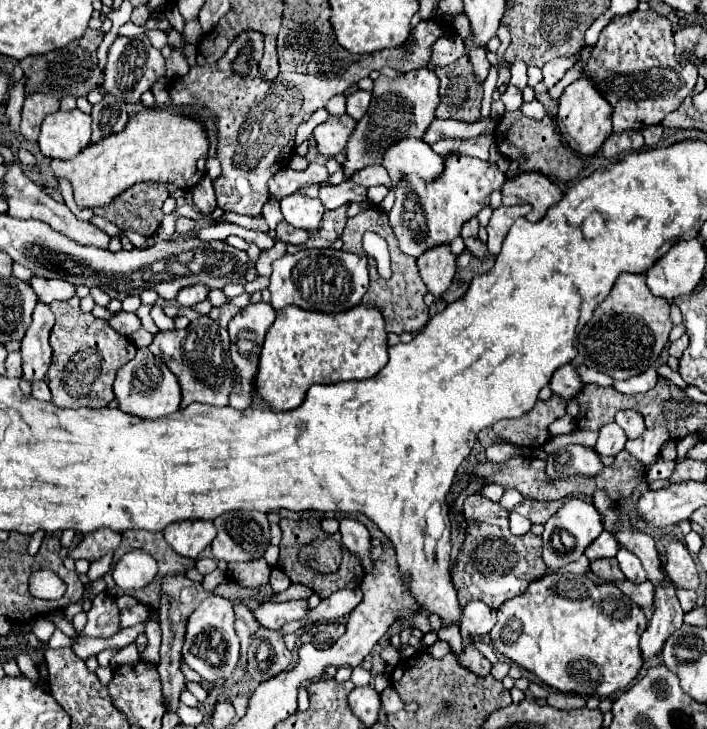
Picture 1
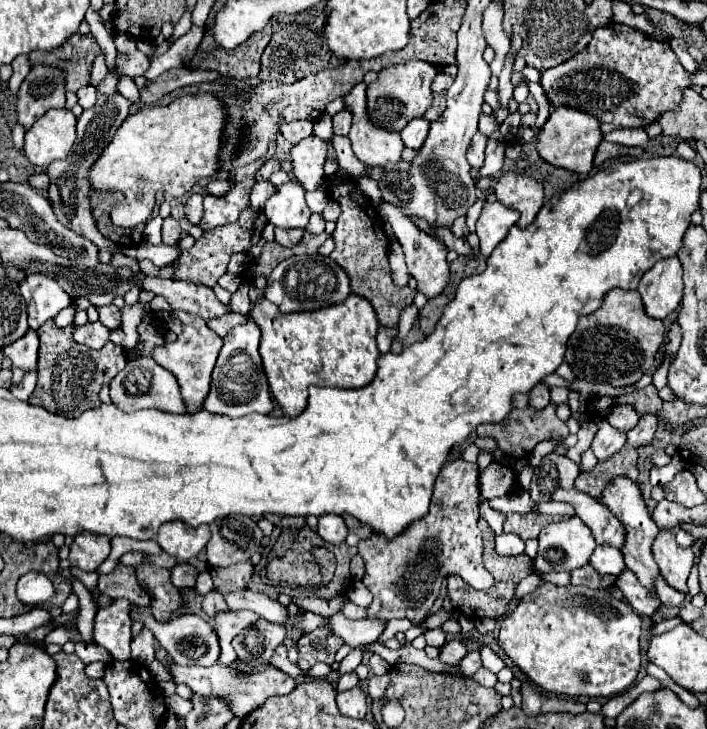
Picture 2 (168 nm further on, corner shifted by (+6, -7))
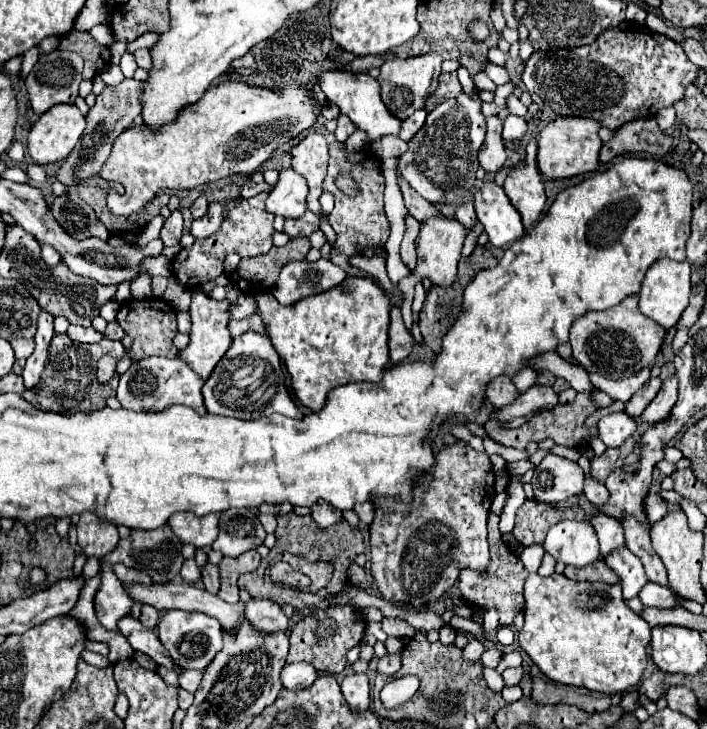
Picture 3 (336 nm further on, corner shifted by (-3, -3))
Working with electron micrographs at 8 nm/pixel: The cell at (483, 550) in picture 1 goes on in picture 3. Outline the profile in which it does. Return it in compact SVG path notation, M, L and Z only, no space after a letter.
M490 513L488 515L488 543L490 543L490 561L486 567L486 579L488 581L478 581L478 573L472 569L464 569L460 571L460 591L462 597L480 609L496 609L500 613L500 623L502 625L512 625L514 617L518 611L524 609L524 595L522 595L522 587L524 581L528 577L528 571L524 569L522 561L518 557L514 557L510 553L510 549L504 545L502 535L498 531L498 515Z

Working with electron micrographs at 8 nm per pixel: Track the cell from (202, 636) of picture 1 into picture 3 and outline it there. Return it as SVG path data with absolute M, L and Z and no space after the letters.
M164 611L156 629L158 629L158 639L164 645L168 657L180 669L204 669L222 649L222 627L214 617L206 613Z

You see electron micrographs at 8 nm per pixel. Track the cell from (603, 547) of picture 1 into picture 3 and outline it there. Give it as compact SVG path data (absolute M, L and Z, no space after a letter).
M620 547L614 553L610 553L606 557L606 565L620 577L624 599L636 597L642 591L642 587L648 583L640 559L636 555L630 555L626 547Z

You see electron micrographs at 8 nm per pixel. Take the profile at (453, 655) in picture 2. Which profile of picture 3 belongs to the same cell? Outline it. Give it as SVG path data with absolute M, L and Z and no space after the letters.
M472 639L472 641L464 647L464 651L466 651L466 659L474 659L474 661L478 661L478 659L482 657L482 653L486 651L486 647L484 647L478 639Z

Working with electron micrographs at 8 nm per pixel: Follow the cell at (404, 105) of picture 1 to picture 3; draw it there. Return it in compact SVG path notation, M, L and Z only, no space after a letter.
M426 53L410 59L388 59L380 67L380 75L378 75L378 83L382 87L382 101L388 107L388 111L398 119L406 119L416 109L422 109L426 97L438 87L442 61L444 59L438 53Z

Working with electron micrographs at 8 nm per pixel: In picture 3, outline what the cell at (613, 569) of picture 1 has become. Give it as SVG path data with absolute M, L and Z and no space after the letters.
M594 561L586 567L566 567L564 569L564 575L568 579L576 579L576 581L602 581L602 583L608 583L608 585L614 585L618 581L616 573L604 563L604 561Z

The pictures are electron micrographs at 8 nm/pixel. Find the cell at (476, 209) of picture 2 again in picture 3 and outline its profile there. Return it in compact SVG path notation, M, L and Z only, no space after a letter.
M477 222L468 233L466 233L466 239L464 239L464 249L462 249L462 257L468 257L472 253L472 249L477 245L478 235L484 231L483 225Z

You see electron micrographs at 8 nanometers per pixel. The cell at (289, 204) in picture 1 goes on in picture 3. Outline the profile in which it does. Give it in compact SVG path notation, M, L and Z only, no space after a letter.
M292 169L278 171L278 183L268 193L266 211L272 215L280 215L286 219L296 219L306 211L306 179Z

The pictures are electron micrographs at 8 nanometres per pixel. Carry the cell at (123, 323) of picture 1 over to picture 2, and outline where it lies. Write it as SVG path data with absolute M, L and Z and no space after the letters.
M95 321L95 323L87 323L83 327L77 327L73 337L77 339L77 343L81 343L89 349L101 349L109 341L109 333L111 333L109 327Z

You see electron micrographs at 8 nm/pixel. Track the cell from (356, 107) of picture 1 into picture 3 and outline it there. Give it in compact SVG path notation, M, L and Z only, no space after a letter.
M340 115L338 117L338 129L336 129L336 139L340 141L340 143L344 143L352 133L356 131L356 127L354 127L354 123L346 117L346 115Z

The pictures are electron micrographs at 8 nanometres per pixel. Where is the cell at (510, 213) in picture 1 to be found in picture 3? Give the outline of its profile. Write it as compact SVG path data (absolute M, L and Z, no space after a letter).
M484 179L476 187L474 209L494 247L506 247L524 235L518 211L514 211L504 189L496 185L494 179Z

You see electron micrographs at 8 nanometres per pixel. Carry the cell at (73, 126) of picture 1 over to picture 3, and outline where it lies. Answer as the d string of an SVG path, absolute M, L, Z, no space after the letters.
M56 105L38 117L28 133L28 153L38 165L68 157L86 127L76 105Z

